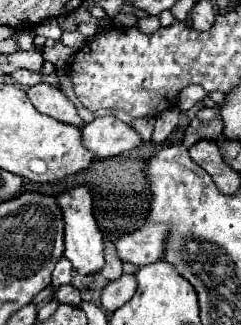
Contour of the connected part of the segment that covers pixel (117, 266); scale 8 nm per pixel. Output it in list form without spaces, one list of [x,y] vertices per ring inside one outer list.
[[[105,240],[105,268],[101,270],[101,274],[107,280],[117,280],[123,274],[123,264],[115,254],[113,242],[109,242],[109,240]]]

